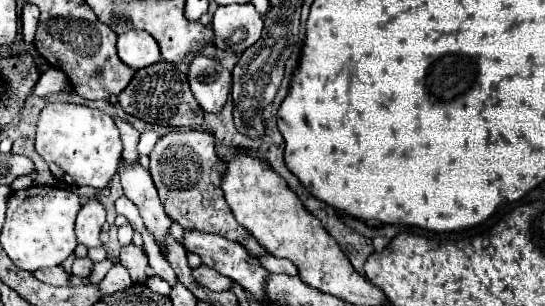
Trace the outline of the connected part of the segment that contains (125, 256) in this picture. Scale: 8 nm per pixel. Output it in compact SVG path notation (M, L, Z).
M133 243L122 247L119 258L120 263L128 269L133 283L145 283L147 280L146 255L140 247L136 247Z

